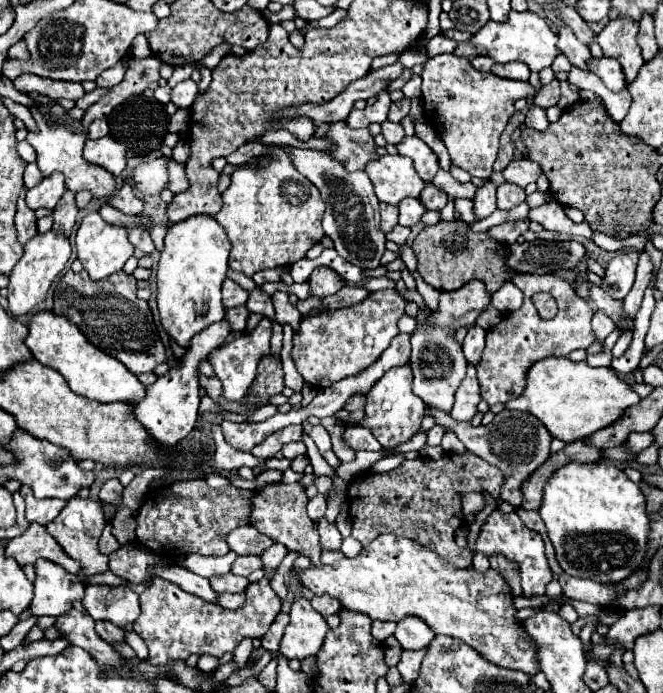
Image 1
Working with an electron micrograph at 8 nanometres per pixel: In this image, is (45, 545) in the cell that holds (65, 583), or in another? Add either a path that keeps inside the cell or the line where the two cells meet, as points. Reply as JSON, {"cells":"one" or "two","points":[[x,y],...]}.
{"cells":"two","points":[[33,583],[36,578],[35,562],[40,559],[45,559],[54,562],[56,565],[62,566],[65,570],[67,570],[67,572],[77,575]]}

